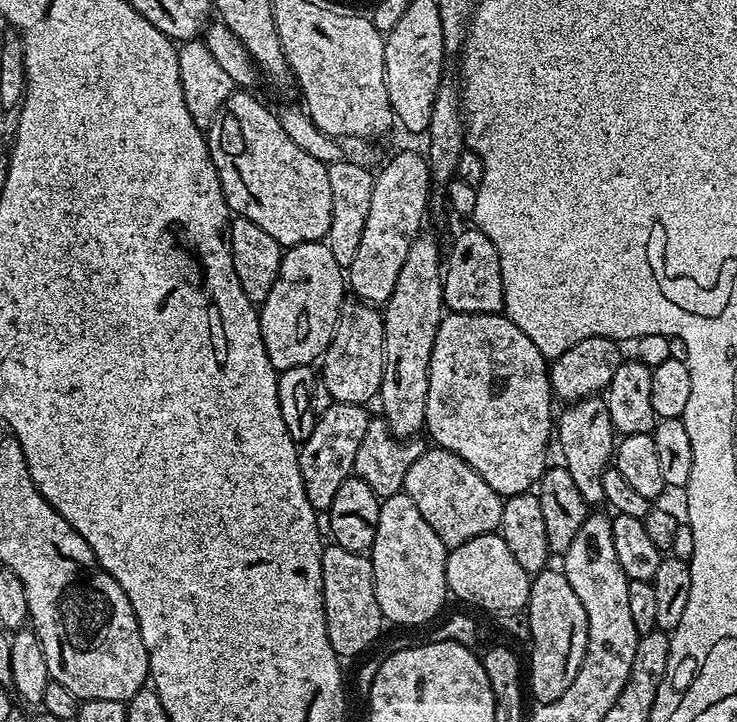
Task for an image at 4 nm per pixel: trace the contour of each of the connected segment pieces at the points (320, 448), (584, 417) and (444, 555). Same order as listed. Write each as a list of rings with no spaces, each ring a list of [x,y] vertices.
[[[332,404],[324,414],[316,417],[314,434],[310,434],[310,438],[299,445],[302,482],[306,498],[316,513],[328,510],[342,482],[353,475],[354,454],[358,454],[358,446],[362,446],[362,438],[370,419],[368,410],[362,404]]]
[[[600,394],[575,400],[562,408],[554,420],[554,440],[560,443],[563,467],[570,470],[570,478],[574,478],[578,491],[589,506],[603,505],[604,472],[613,463],[618,443],[618,433],[610,422],[610,410],[606,410],[606,402]]]
[[[401,490],[398,494],[381,499],[378,510],[378,534],[374,534],[370,559],[376,579],[374,590],[378,598],[378,606],[389,625],[424,624],[439,614],[444,599],[449,599],[450,596],[446,582],[448,553],[449,549],[444,547],[442,538],[438,538],[438,534],[430,530],[430,522],[426,522],[418,506],[414,506],[414,498],[410,498]]]

